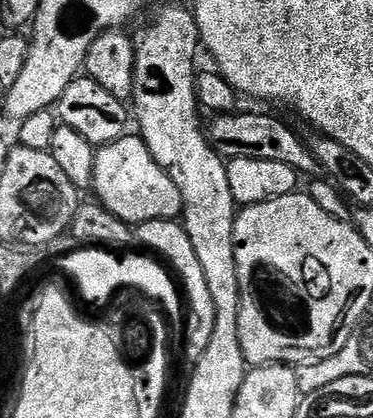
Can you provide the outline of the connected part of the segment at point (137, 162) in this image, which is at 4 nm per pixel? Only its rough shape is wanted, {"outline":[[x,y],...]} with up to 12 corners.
{"outline":[[140,136],[97,150],[91,190],[130,224],[176,219],[175,180]]}

